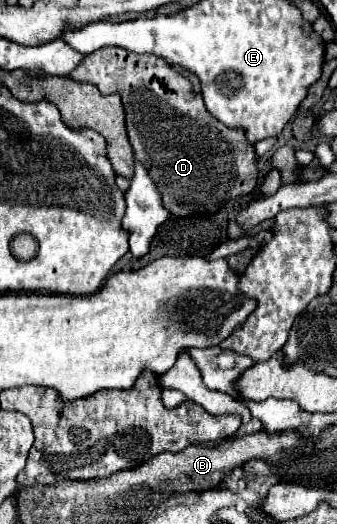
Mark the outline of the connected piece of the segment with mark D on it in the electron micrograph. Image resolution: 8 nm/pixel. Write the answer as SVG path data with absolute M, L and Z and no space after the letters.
M105 46L85 56L85 62L69 78L95 84L101 94L117 92L121 96L135 160L149 170L165 208L175 218L215 212L225 218L233 202L253 192L259 178L259 158L245 138L245 130L217 122L205 110L201 94L195 94L191 82L165 58Z

